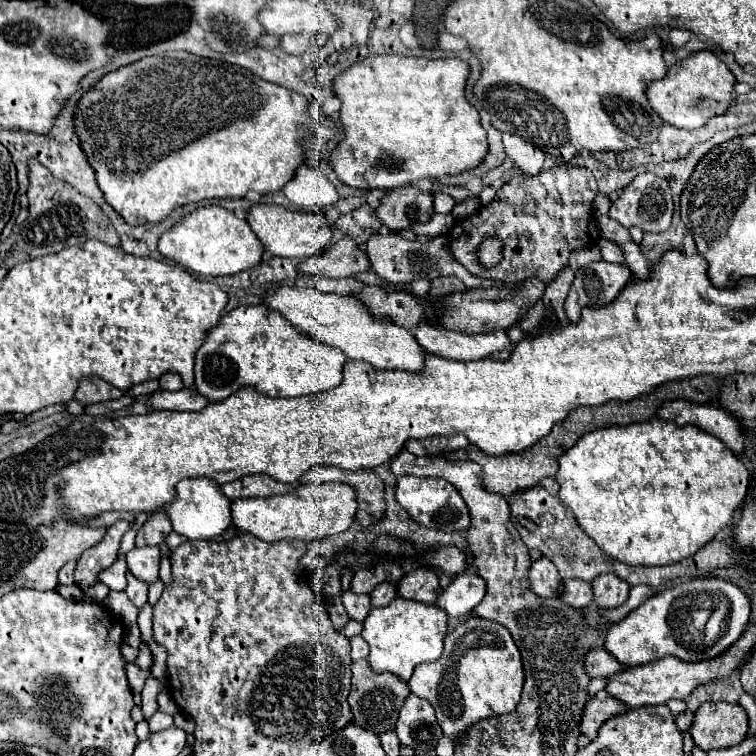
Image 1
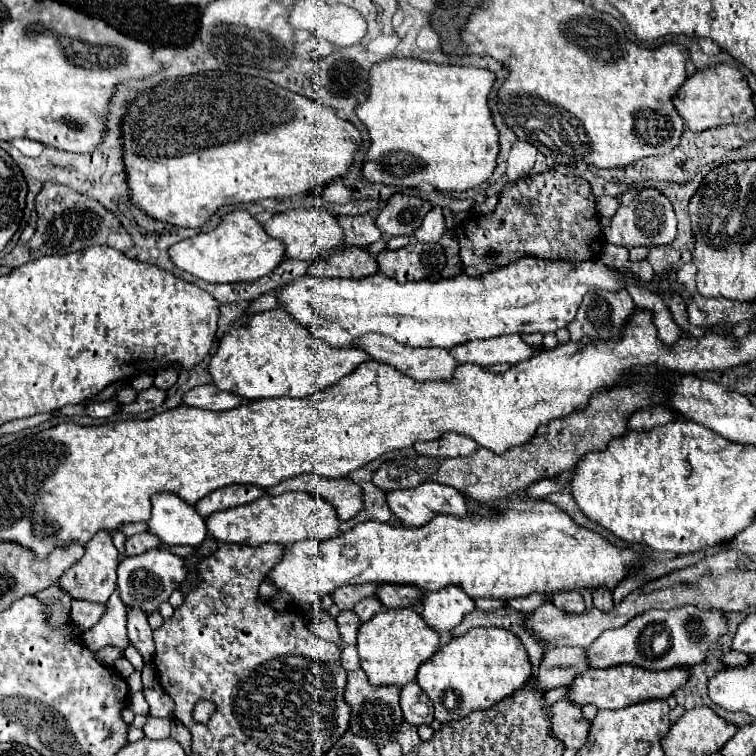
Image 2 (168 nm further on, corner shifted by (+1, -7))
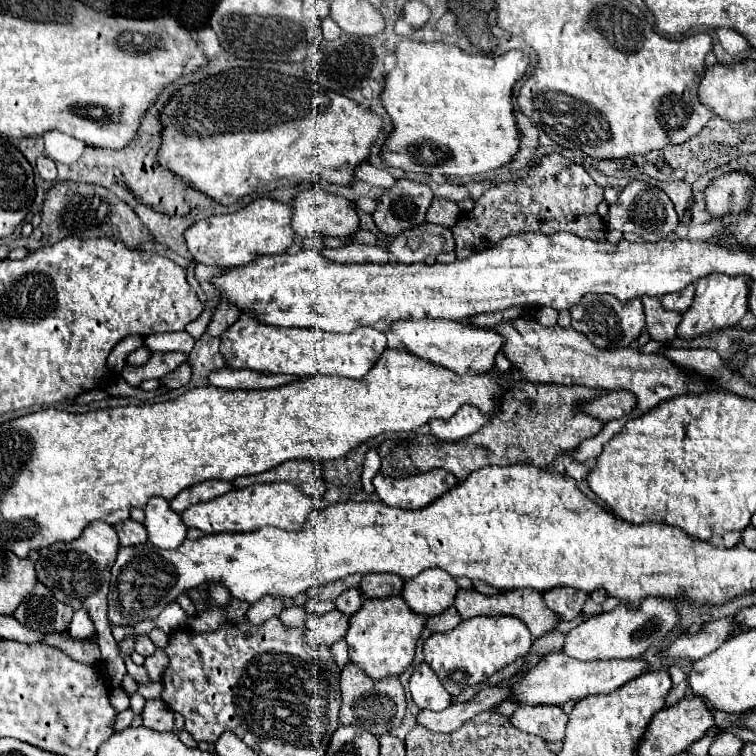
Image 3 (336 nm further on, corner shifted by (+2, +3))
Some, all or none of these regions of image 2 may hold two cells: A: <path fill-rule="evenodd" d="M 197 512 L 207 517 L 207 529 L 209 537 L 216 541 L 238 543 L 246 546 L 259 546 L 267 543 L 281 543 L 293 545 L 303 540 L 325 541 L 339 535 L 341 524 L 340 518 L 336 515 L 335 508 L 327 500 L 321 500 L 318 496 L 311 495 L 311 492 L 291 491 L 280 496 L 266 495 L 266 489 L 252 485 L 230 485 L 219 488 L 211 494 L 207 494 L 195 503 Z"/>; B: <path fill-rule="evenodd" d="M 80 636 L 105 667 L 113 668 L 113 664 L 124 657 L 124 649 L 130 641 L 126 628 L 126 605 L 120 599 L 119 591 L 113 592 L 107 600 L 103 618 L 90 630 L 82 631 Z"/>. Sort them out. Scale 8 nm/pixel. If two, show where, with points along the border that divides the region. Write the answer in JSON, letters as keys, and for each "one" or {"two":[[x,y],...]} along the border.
{"A":{"two":[[265,495],[244,504],[215,511],[207,517]]},"B":{"two":[[123,649],[110,644],[93,652]]}}

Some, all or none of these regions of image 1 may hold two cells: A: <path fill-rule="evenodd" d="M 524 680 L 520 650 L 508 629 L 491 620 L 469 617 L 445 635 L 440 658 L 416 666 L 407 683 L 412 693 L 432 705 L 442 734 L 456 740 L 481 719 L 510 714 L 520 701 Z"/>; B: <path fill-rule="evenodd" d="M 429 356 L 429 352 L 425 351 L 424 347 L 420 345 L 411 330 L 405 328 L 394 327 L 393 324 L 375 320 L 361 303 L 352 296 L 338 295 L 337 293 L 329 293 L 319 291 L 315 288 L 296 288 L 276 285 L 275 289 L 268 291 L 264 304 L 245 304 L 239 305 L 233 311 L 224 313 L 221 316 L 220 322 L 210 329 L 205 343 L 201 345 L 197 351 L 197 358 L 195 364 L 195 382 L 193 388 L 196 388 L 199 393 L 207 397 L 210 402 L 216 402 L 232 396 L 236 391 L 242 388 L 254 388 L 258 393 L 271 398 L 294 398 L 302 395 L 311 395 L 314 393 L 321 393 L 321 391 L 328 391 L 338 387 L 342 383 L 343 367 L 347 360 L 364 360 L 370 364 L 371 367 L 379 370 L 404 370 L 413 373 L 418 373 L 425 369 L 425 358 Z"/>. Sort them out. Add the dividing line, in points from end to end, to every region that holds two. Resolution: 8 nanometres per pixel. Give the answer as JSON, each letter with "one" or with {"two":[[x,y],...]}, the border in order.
{"A":"one","B":{"two":[[264,304],[282,313],[301,331],[311,334],[326,344],[336,346],[347,359]]}}

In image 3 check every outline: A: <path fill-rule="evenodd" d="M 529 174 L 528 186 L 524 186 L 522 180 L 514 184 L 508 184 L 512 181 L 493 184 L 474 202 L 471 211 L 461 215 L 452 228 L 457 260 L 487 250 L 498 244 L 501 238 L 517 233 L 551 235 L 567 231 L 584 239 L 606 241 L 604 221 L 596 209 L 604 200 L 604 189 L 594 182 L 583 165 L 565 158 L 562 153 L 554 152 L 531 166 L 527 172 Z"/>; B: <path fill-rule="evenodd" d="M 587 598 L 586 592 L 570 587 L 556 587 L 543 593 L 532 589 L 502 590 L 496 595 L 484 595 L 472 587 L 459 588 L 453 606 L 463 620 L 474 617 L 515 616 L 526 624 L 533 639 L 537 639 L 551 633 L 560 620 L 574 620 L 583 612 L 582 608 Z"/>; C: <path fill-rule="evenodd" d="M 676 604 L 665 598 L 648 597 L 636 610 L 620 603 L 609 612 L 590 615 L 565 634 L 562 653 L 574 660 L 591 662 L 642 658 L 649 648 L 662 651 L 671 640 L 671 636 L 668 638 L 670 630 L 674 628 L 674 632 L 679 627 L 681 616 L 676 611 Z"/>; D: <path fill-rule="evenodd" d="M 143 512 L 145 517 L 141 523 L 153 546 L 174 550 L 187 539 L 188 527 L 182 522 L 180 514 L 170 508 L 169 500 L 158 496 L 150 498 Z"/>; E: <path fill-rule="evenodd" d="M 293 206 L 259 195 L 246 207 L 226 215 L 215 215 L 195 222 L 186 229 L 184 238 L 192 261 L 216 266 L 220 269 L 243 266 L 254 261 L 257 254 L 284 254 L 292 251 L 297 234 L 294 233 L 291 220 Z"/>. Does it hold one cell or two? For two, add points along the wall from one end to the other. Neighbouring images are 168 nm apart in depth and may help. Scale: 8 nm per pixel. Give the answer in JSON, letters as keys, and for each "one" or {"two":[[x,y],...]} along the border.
{"A":"one","B":{"two":[[542,593],[541,596],[544,604],[561,619]]},"C":"one","D":"one","E":"one"}

